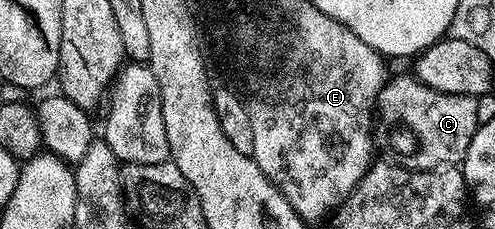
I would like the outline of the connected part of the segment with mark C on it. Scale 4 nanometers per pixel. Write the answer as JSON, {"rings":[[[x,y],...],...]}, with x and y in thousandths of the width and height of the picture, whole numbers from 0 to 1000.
{"rings":[[[788,332],[766,397],[758,463],[760,489],[770,489],[786,528],[804,511],[842,594],[842,616],[851,629],[806,638],[800,699],[820,738],[929,725],[964,568],[964,428],[889,406],[842,349],[840,332],[824,332]]]}

